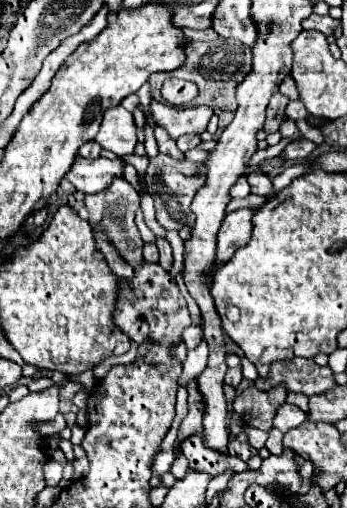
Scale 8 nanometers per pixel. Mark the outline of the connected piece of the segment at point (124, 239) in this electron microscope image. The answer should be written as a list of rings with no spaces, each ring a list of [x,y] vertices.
[[[116,179],[116,183],[112,183],[112,187],[108,187],[108,191],[100,191],[100,195],[86,195],[86,207],[88,207],[90,223],[94,223],[96,227],[100,227],[104,231],[104,235],[116,247],[120,257],[134,269],[142,267],[144,265],[144,259],[142,259],[144,241],[134,223],[134,215],[140,209],[140,197],[134,191],[134,187],[124,179]]]

